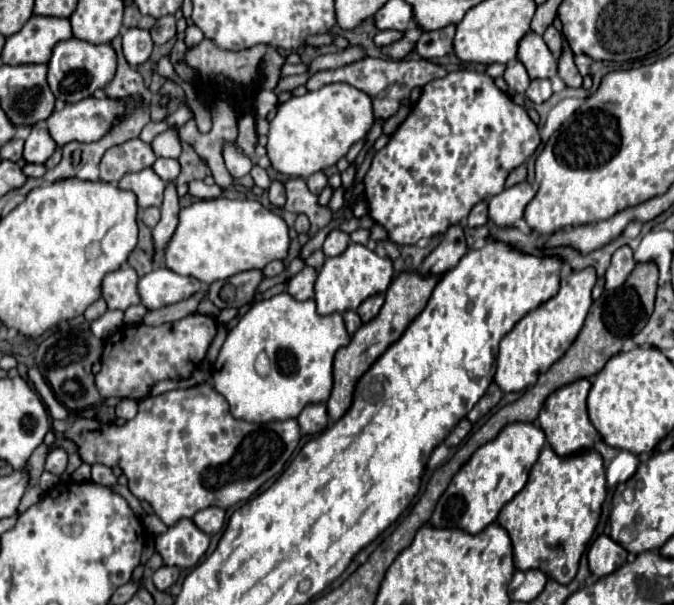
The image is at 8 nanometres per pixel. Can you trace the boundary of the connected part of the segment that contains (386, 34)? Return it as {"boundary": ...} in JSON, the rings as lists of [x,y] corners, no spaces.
{"boundary":[[[377,31],[377,35],[373,37],[373,41],[375,41],[375,45],[377,47],[387,47],[387,45],[391,45],[393,41],[397,41],[397,39],[401,39],[401,31]]]}

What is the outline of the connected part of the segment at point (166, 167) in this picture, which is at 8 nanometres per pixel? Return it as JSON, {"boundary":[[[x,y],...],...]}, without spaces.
{"boundary":[[[157,159],[153,165],[153,171],[163,179],[163,181],[173,181],[179,175],[179,161],[177,159]]]}

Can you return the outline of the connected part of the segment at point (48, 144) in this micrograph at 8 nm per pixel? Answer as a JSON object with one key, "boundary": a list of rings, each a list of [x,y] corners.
{"boundary":[[[33,127],[31,135],[25,141],[23,157],[27,163],[45,163],[55,149],[57,143],[51,139],[47,127]]]}

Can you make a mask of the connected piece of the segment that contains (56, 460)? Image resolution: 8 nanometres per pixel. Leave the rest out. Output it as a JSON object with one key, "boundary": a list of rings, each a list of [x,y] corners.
{"boundary":[[[53,449],[47,457],[47,463],[45,463],[45,469],[53,475],[61,475],[67,467],[67,451],[65,449]]]}

